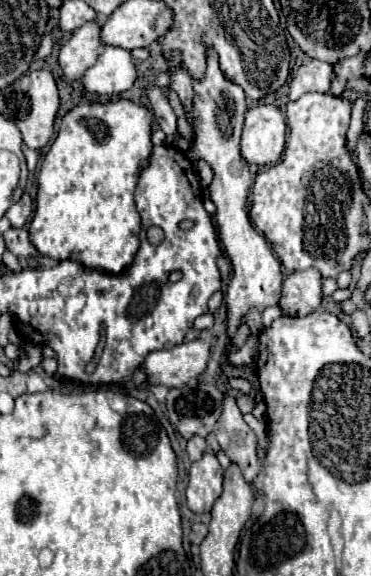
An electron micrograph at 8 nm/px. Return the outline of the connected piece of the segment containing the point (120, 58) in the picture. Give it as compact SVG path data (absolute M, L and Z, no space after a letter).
M107 46L95 66L91 66L83 76L83 88L91 94L121 94L133 86L137 70L131 62L131 54L123 48Z

